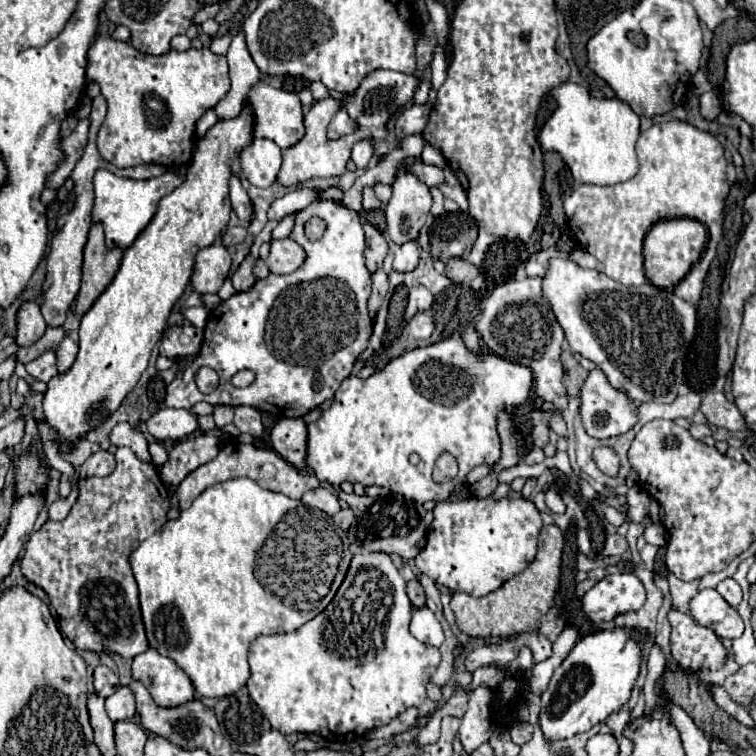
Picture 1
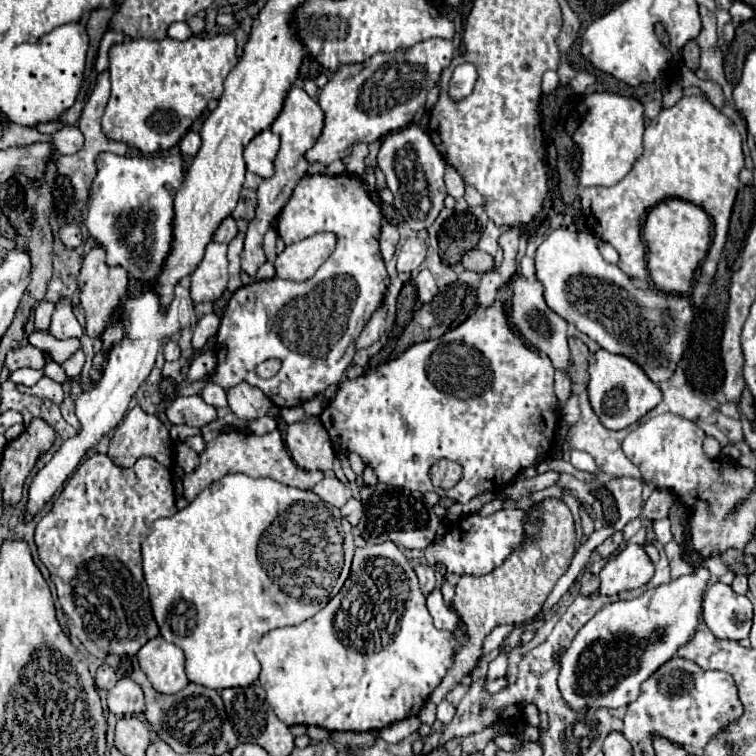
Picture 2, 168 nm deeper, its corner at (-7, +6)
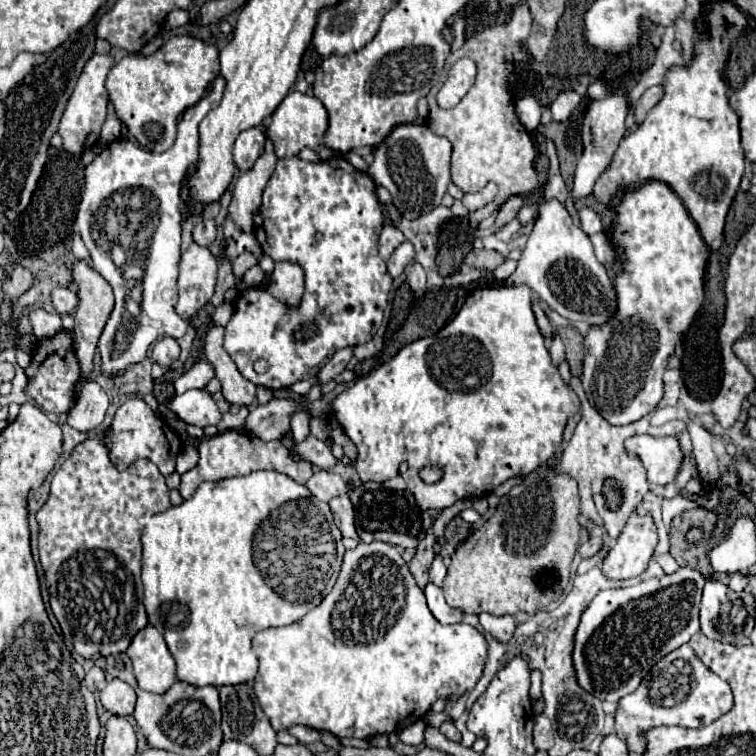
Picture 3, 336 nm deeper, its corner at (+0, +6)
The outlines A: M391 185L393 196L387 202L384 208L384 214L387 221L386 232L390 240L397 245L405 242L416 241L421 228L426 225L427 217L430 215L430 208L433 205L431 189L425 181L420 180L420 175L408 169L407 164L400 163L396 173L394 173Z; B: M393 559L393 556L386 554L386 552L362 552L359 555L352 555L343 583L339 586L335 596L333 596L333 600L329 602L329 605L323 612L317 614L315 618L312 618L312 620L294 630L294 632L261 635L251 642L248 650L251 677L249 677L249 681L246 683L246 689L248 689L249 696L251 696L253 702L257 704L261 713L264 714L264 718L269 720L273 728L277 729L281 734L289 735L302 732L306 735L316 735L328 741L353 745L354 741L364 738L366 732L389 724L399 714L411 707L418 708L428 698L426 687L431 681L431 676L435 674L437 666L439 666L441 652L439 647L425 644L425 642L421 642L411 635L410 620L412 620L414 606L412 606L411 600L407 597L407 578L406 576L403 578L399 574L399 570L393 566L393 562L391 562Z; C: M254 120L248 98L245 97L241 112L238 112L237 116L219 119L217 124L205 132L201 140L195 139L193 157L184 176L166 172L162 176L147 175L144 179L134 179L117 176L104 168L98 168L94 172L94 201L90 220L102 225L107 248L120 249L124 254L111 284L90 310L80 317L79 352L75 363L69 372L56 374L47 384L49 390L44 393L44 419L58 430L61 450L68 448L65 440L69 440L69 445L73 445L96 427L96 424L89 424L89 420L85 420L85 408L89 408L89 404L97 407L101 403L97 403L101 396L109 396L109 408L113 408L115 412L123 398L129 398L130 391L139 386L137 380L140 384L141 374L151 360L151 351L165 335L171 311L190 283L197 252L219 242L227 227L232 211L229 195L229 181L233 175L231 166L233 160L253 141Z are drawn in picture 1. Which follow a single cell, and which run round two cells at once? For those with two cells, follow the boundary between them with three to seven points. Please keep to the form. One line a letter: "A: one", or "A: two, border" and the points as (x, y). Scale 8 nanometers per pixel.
A: one
B: one
C: two, border (184, 176), (181, 183), (158, 203), (156, 212), (134, 242), (123, 250)

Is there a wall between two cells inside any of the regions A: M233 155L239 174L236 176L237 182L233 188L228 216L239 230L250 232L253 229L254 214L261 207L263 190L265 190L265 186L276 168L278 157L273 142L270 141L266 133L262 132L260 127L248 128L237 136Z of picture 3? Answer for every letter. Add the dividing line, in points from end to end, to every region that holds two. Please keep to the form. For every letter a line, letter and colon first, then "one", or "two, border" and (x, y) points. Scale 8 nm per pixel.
A: two, border (266, 136), (262, 152), (249, 169), (239, 173)

